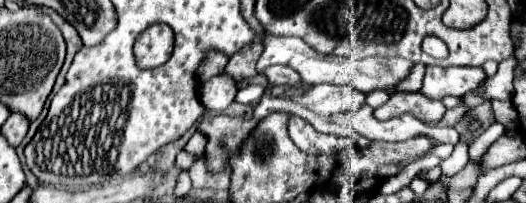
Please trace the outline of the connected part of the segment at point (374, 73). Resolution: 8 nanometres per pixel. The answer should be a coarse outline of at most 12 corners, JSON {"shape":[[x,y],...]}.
{"shape":[[262,34],[259,74],[288,64],[302,82],[386,90],[408,60],[324,56],[300,38]]}

